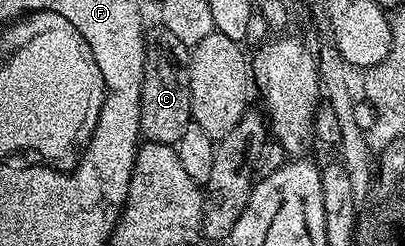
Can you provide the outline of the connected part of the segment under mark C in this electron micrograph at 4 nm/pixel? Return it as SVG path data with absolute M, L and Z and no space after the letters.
M162 26L148 27L147 49L145 50L145 74L141 86L141 118L139 130L144 141L152 144L174 146L193 123L189 106L189 46L181 38L169 34Z

